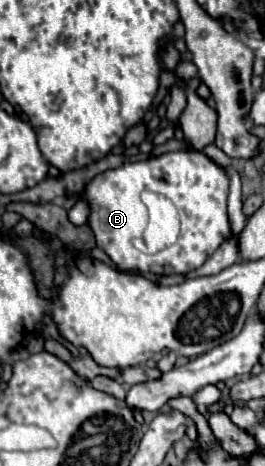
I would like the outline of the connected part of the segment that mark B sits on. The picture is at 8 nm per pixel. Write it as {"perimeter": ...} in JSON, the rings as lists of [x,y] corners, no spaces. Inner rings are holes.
{"perimeter":[[[170,151],[160,157],[124,163],[116,169],[108,169],[98,173],[84,189],[84,201],[90,207],[88,225],[94,231],[96,245],[106,251],[106,255],[122,269],[122,271],[140,271],[140,273],[156,273],[156,275],[176,275],[190,273],[198,269],[218,247],[222,241],[230,239],[232,229],[226,213],[228,199],[228,173],[208,159],[202,151]],[[142,191],[154,191],[168,197],[180,215],[182,229],[178,243],[154,253],[146,255],[134,249],[134,235],[144,231],[144,203],[140,201]]]}

